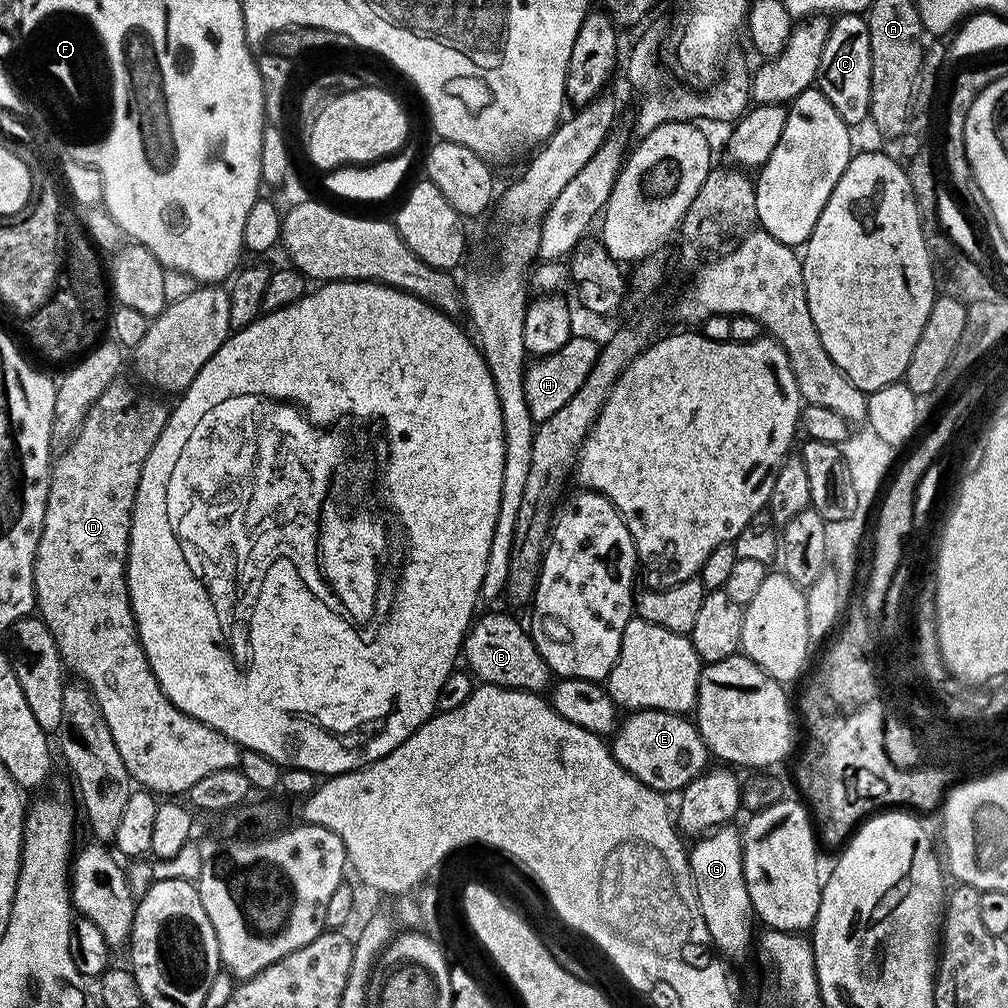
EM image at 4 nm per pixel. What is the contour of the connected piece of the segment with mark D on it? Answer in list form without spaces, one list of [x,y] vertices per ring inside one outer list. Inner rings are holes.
[[[118,378],[107,390],[94,402],[92,409],[86,414],[82,422],[79,434],[73,438],[72,443],[63,449],[60,457],[55,457],[50,468],[50,479],[48,482],[48,501],[46,502],[46,518],[42,526],[42,538],[38,542],[38,550],[34,558],[34,590],[36,591],[36,608],[41,620],[54,634],[54,642],[60,651],[60,657],[64,659],[65,669],[72,672],[73,677],[79,678],[88,685],[92,692],[92,697],[96,700],[98,710],[102,710],[102,718],[106,720],[106,726],[110,726],[110,734],[114,738],[114,746],[118,746],[118,754],[122,754],[122,762],[126,762],[126,770],[130,770],[133,781],[141,789],[147,789],[153,794],[159,794],[164,798],[176,798],[181,794],[187,794],[190,786],[195,786],[201,778],[206,778],[210,774],[215,774],[217,770],[230,770],[239,768],[240,753],[242,751],[239,744],[234,743],[226,734],[198,722],[190,714],[178,710],[170,698],[166,698],[164,691],[158,686],[158,678],[154,678],[154,670],[144,653],[144,647],[140,641],[140,635],[136,629],[136,615],[132,613],[132,603],[128,597],[128,539],[130,538],[130,526],[132,525],[132,507],[134,498],[138,490],[138,482],[142,474],[142,466],[154,450],[154,442],[162,434],[162,430],[168,421],[169,405],[164,405],[159,400],[159,395],[145,390],[143,387],[135,388],[132,384],[127,384],[124,378]]]

